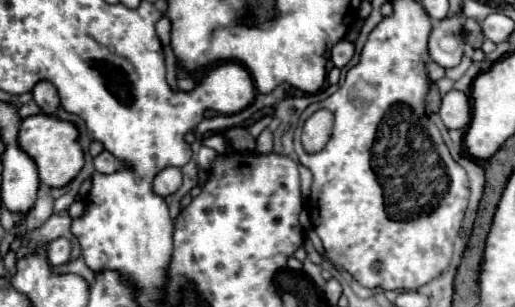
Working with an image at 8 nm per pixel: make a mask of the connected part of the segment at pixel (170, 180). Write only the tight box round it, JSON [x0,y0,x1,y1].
[153,167,181,197]

